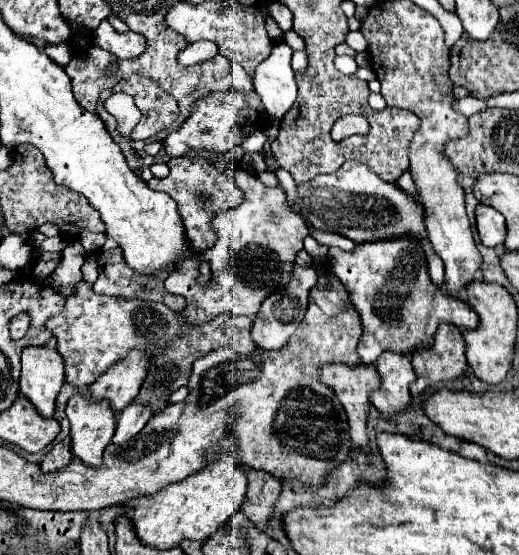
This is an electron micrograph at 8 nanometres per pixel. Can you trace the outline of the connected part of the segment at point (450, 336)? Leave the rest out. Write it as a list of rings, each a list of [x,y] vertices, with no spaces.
[[[439,323],[435,331],[435,341],[411,357],[413,369],[417,373],[415,383],[409,385],[411,395],[421,395],[429,385],[445,379],[455,379],[465,373],[465,341],[461,331],[451,323]]]

